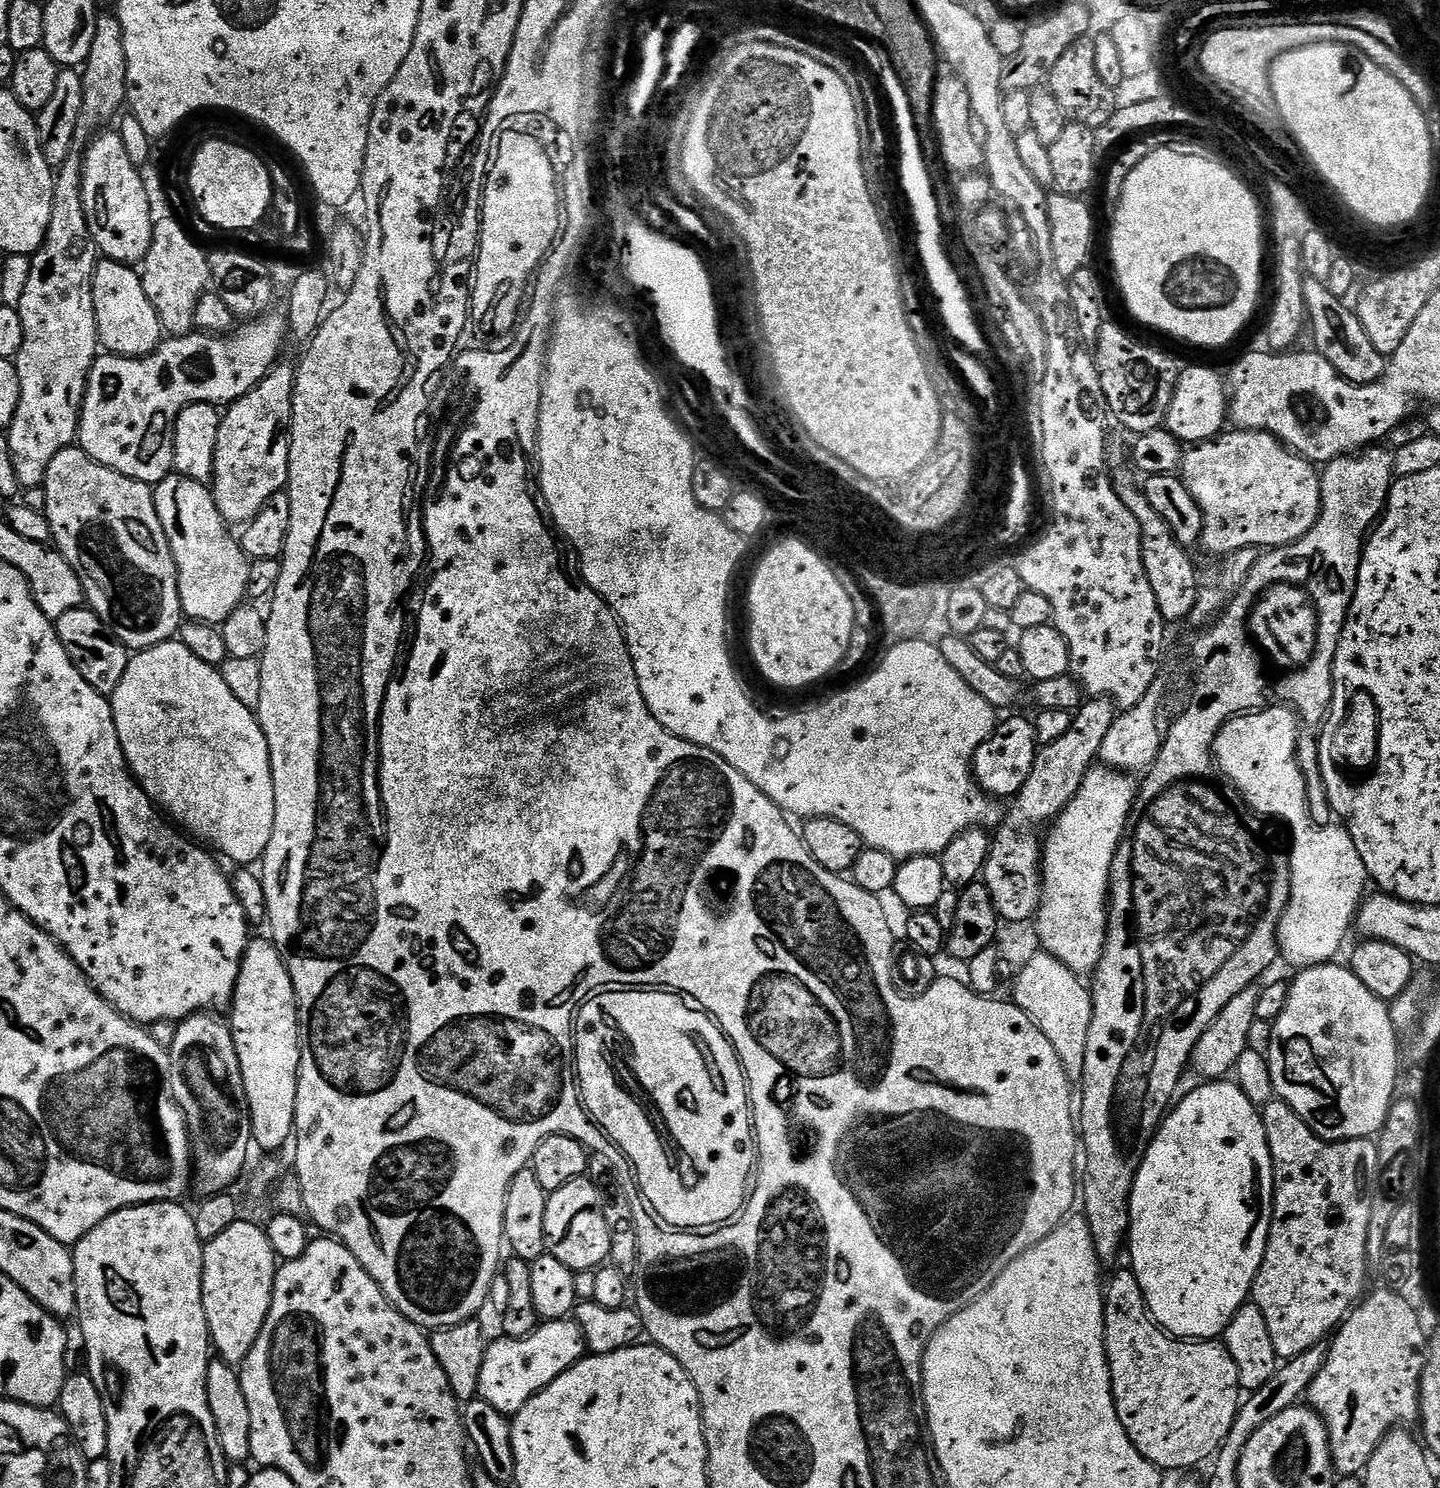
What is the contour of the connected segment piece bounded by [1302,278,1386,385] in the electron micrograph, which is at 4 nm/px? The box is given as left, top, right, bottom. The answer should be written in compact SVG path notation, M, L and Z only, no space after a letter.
M1305 279L1302 294L1306 294L1306 310L1308 311L1306 320L1310 325L1310 332L1312 328L1312 340L1316 343L1313 344L1315 351L1320 352L1322 357L1330 362L1341 378L1349 380L1352 384L1368 384L1380 379L1384 375L1386 358L1382 354L1378 354L1378 350L1374 350L1370 338L1366 335L1366 330L1362 330L1362 322L1358 322L1355 311L1349 305L1347 308L1347 303L1343 299L1335 297L1322 281Z

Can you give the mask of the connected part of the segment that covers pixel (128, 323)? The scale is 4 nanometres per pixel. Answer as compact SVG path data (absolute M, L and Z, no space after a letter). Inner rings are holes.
M107 258L97 259L92 275L92 297L99 347L105 353L113 356L148 356L160 345L160 319L146 294L141 273L135 267Z

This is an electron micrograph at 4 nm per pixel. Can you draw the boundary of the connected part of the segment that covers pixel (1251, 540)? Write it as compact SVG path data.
M1233 431L1189 447L1184 453L1182 479L1202 510L1202 548L1225 558L1244 547L1271 550L1296 543L1320 516L1317 465L1268 432Z

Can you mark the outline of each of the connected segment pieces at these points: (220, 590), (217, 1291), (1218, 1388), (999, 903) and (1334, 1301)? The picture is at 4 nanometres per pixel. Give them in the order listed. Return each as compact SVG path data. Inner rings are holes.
M169 474L160 484L155 485L156 509L162 522L162 530L170 542L170 550L176 563L176 577L180 591L180 611L189 620L200 620L203 624L224 623L233 610L240 607L248 588L248 567L250 561L240 548L240 541L231 536L229 525L222 518L207 483L200 483L190 477Z
M237 1218L232 1225L204 1244L204 1277L202 1278L202 1302L206 1310L208 1339L215 1355L231 1366L243 1364L250 1346L262 1330L262 1322L270 1310L274 1278L278 1267L278 1257L270 1246L270 1238L263 1227L244 1218Z
M1130 1270L1116 1272L1109 1280L1107 1277L1103 1294L1104 1345L1106 1346L1108 1365L1110 1366L1110 1374L1112 1375L1112 1393L1114 1394L1114 1402L1118 1410L1118 1418L1122 1422L1122 1426L1126 1426L1126 1434L1130 1438L1130 1442L1134 1442L1134 1446L1138 1450L1138 1454L1142 1454L1142 1458L1146 1458L1155 1468L1161 1470L1185 1470L1184 1468L1192 1468L1195 1464L1202 1463L1203 1460L1207 1460L1207 1462L1211 1461L1216 1456L1220 1445L1227 1435L1230 1434L1231 1427L1234 1426L1236 1413L1241 1408L1242 1389L1238 1382L1238 1366L1234 1366L1234 1358L1230 1358L1230 1354L1223 1343L1210 1340L1182 1340L1169 1336L1149 1316L1148 1307L1142 1294L1142 1286L1138 1286L1138 1278Z
M1107 696L1088 698L1075 709L1072 725L1058 742L1043 745L1034 758L1034 770L1026 778L1026 786L1011 797L1006 815L994 832L985 859L982 883L990 892L1001 921L1031 921L1040 909L1042 891L1042 836L1032 832L1039 824L1047 825L1059 816L1082 786L1086 774L1097 763L1100 747L1116 720L1118 709Z
M1279 1098L1263 1105L1262 1115L1274 1178L1272 1225L1262 1266L1252 1284L1250 1300L1258 1306L1258 1310L1262 1310L1262 1318L1266 1318L1266 1326L1270 1330L1270 1342L1274 1342L1277 1357L1285 1362L1316 1345L1323 1345L1365 1295L1364 1283L1370 1274L1367 1231L1370 1229L1374 1195L1372 1183L1381 1168L1375 1139L1321 1140L1299 1114Z

